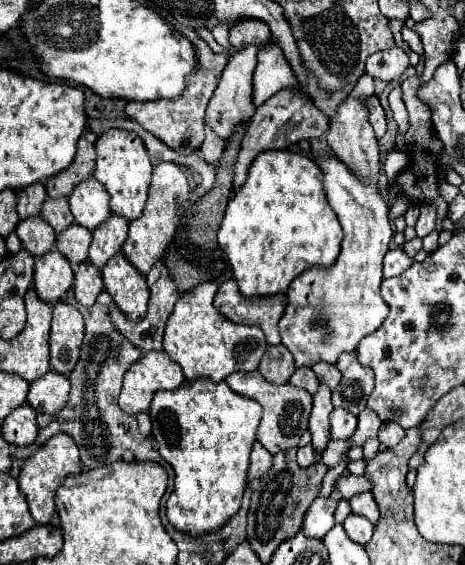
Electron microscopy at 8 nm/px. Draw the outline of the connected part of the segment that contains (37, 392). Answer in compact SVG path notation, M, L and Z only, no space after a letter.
M47 371L29 387L27 403L35 411L43 411L49 415L59 413L69 399L69 379L61 373Z

